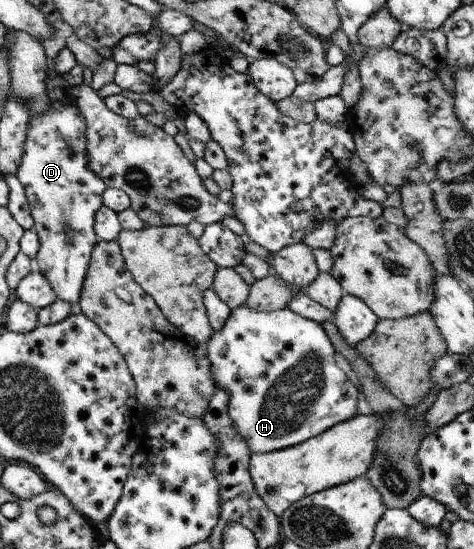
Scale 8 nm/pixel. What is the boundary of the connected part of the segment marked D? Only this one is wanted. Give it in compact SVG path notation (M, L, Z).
M71 99L52 102L49 112L28 121L24 154L16 171L19 181L27 189L30 208L33 210L34 225L40 246L35 259L35 268L54 286L58 299L68 301L79 311L79 296L93 258L95 244L99 237L94 229L97 211L101 208L103 195L107 189L106 182L91 169L89 150L86 148L86 118Z

